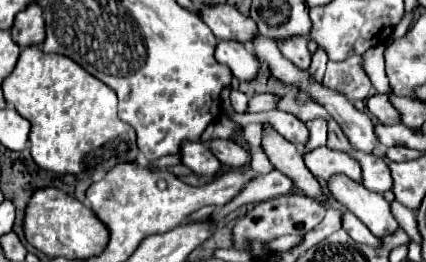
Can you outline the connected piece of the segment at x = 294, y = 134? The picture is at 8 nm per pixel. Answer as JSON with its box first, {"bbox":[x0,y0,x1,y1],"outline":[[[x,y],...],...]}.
{"bbox":[221,87,309,148],"outline":[[[224,87],[221,92],[222,108],[227,112],[226,116],[238,123],[241,127],[246,126],[249,123],[265,123],[271,122],[275,126],[275,130],[289,142],[293,142],[295,146],[303,148],[305,142],[309,140],[309,130],[307,126],[295,118],[293,114],[285,114],[285,112],[279,112],[279,110],[271,110],[271,112],[260,113],[236,113],[233,110],[230,102],[228,102],[230,96],[230,87]]]}

